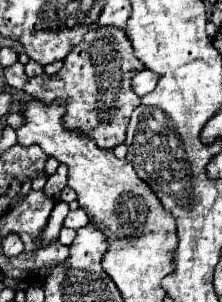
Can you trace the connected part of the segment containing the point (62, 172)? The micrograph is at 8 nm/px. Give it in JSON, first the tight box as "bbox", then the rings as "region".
{"bbox":[44,163,68,201],"region":[[[61,163],[58,169],[56,169],[56,173],[48,177],[48,181],[46,181],[46,187],[44,187],[44,193],[46,193],[46,195],[52,195],[56,201],[58,201],[58,195],[60,195],[60,191],[67,186],[66,169],[68,169],[67,166]]]}

